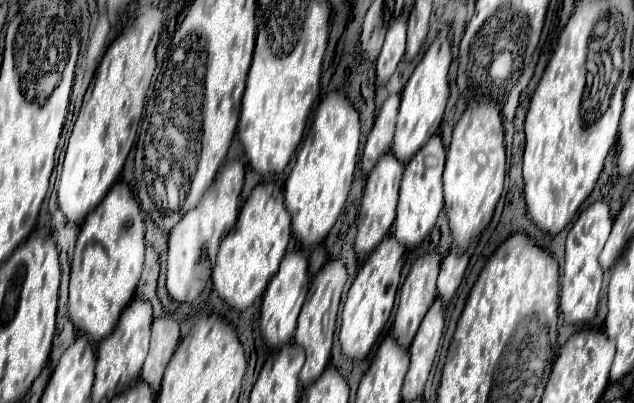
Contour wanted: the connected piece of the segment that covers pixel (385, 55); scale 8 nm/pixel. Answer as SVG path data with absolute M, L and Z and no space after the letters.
M398 17L394 25L388 29L384 47L376 59L376 83L384 85L388 77L394 73L396 65L404 57L406 51L406 17Z

